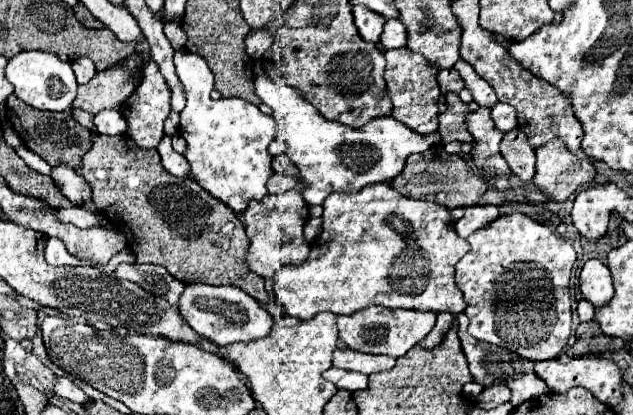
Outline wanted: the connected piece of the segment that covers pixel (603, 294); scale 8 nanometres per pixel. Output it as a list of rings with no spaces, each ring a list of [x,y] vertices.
[[[588,260],[584,264],[578,284],[580,284],[582,298],[588,300],[594,308],[602,308],[614,296],[610,270],[600,260]]]

